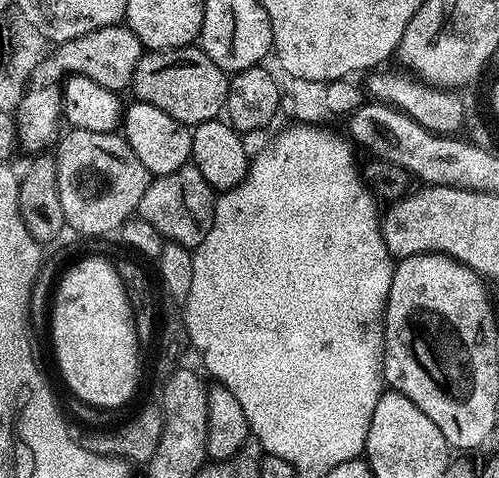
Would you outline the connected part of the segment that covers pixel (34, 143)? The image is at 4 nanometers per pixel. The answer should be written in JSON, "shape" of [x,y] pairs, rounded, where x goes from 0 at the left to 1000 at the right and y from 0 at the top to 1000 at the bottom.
{"shape":[[[244,48],[216,59],[198,59],[190,67],[170,71],[162,79],[146,79],[116,94],[70,146],[62,172],[46,201],[34,232],[38,291],[44,308],[54,308],[62,322],[88,316],[94,299],[114,285],[110,266],[122,259],[126,232],[126,186],[122,182],[136,155],[176,159],[186,172],[208,176],[222,192],[244,195],[246,184],[265,182],[275,134],[289,113],[289,96],[267,71],[267,63]]]}

